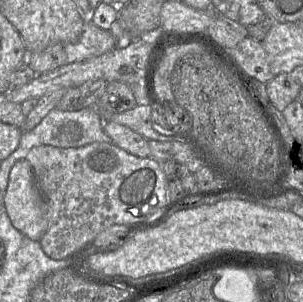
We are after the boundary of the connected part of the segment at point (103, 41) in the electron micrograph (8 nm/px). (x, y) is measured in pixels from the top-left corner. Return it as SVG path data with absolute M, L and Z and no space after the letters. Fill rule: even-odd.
M87 20L82 34L75 43L64 44L67 64L99 57L118 46L118 41L109 30L103 30Z

